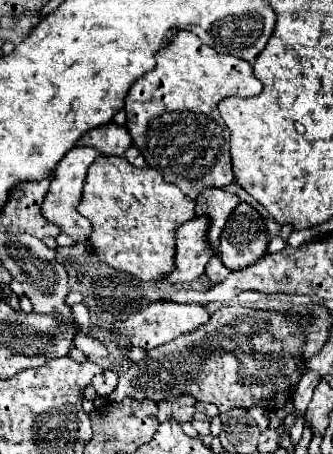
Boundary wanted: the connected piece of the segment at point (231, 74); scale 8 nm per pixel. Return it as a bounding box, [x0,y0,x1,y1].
[126,31,262,199]

